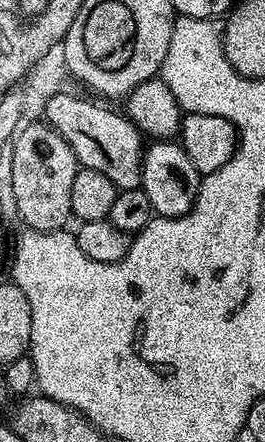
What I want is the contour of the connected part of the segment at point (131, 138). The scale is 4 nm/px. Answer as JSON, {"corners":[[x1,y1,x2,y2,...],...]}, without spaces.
{"corners":[[66,92,51,96,43,111,44,121,52,130,57,130,67,144,71,144,71,152,75,152,78,163,84,169,103,172,103,176,107,176,107,180,111,180,118,190,138,189,141,184,141,161,145,155,141,131,120,109,112,110,109,107,112,105,89,98]]}

